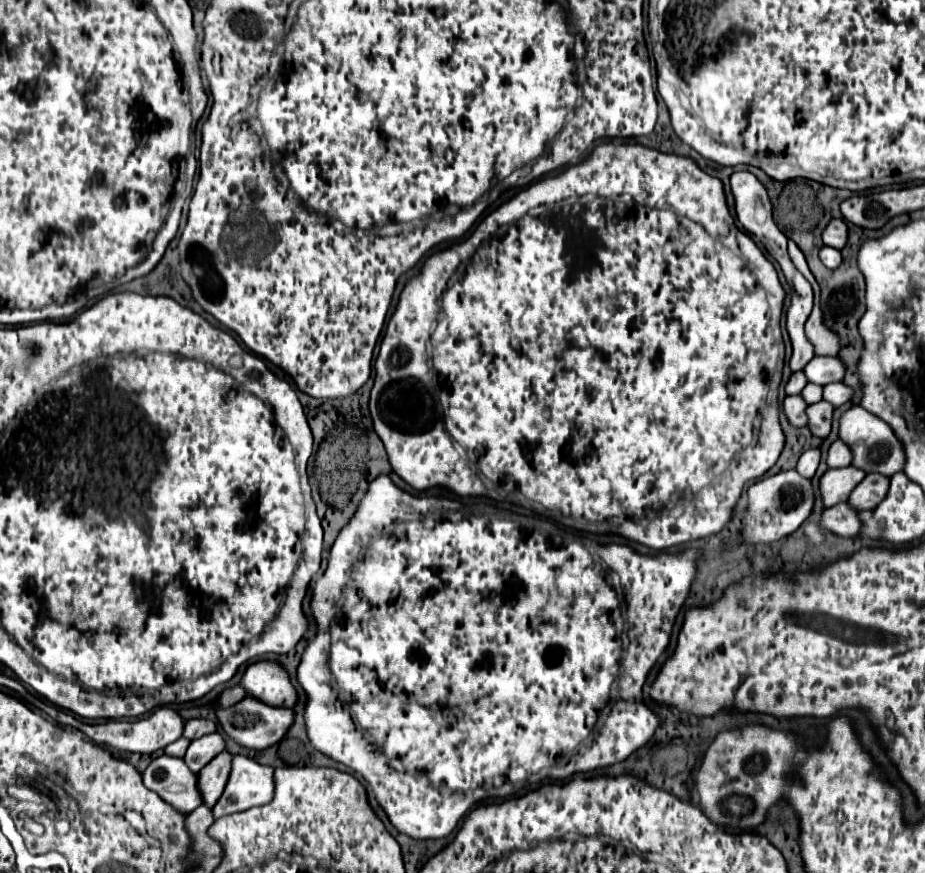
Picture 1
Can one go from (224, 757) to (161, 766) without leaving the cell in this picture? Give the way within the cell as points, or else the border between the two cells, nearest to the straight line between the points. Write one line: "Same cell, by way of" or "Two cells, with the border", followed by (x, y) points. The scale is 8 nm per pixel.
Two cells, with the border (197, 774), (197, 786), (199, 788), (201, 798), (203, 798), (203, 804)

